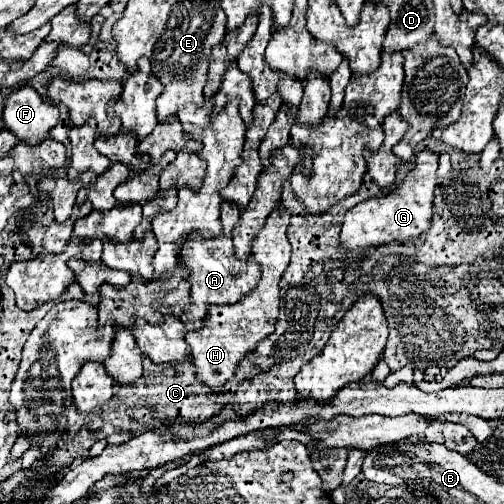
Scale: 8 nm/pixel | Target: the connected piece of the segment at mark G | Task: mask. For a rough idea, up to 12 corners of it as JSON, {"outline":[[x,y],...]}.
{"outline":[[423,150],[391,194],[345,214],[353,260],[431,228],[437,154]]}

